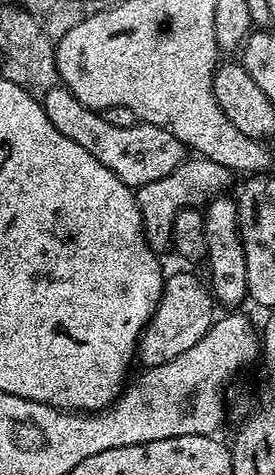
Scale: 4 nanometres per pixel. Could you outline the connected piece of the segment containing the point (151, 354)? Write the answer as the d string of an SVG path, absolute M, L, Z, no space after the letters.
M174 274L162 284L162 295L158 297L158 307L150 316L146 329L138 340L137 357L142 358L142 366L149 368L168 364L168 360L176 360L180 352L188 352L196 340L200 340L216 321L216 303L207 283L202 282L194 274Z

